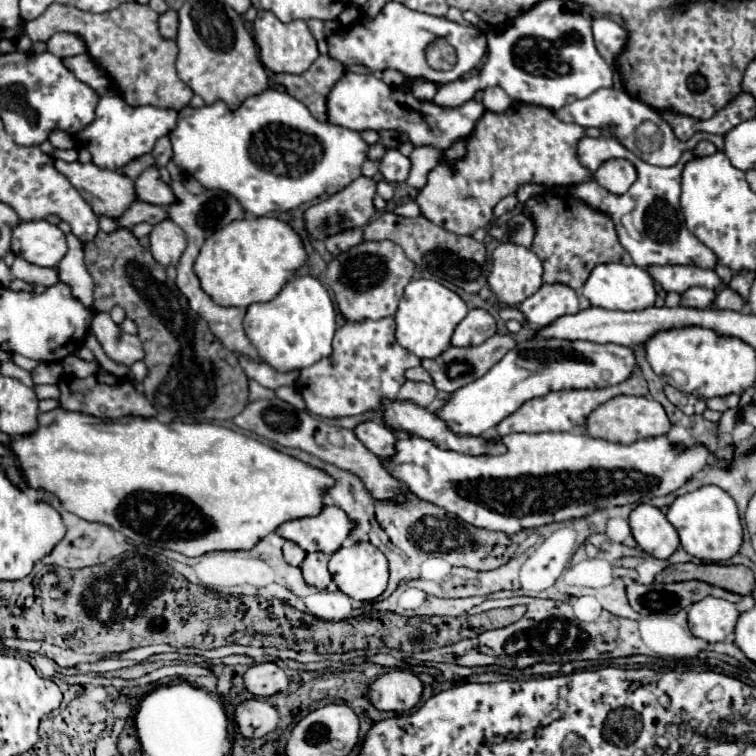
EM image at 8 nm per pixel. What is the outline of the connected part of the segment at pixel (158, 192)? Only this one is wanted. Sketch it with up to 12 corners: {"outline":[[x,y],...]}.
{"outline":[[156,167],[136,179],[136,195],[152,205],[176,201]]}

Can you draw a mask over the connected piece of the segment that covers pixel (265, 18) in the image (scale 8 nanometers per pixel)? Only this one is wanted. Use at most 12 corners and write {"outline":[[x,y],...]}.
{"outline":[[258,11],[254,39],[272,73],[300,75],[318,57],[306,21]]}

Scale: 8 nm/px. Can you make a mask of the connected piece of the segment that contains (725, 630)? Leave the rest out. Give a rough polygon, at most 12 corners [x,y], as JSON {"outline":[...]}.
{"outline":[[704,597],[688,609],[694,637],[708,643],[734,633],[734,603]]}

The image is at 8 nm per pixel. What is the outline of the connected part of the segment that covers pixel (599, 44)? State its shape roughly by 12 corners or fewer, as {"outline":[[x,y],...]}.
{"outline":[[608,17],[594,19],[596,49],[614,67],[628,35]]}

